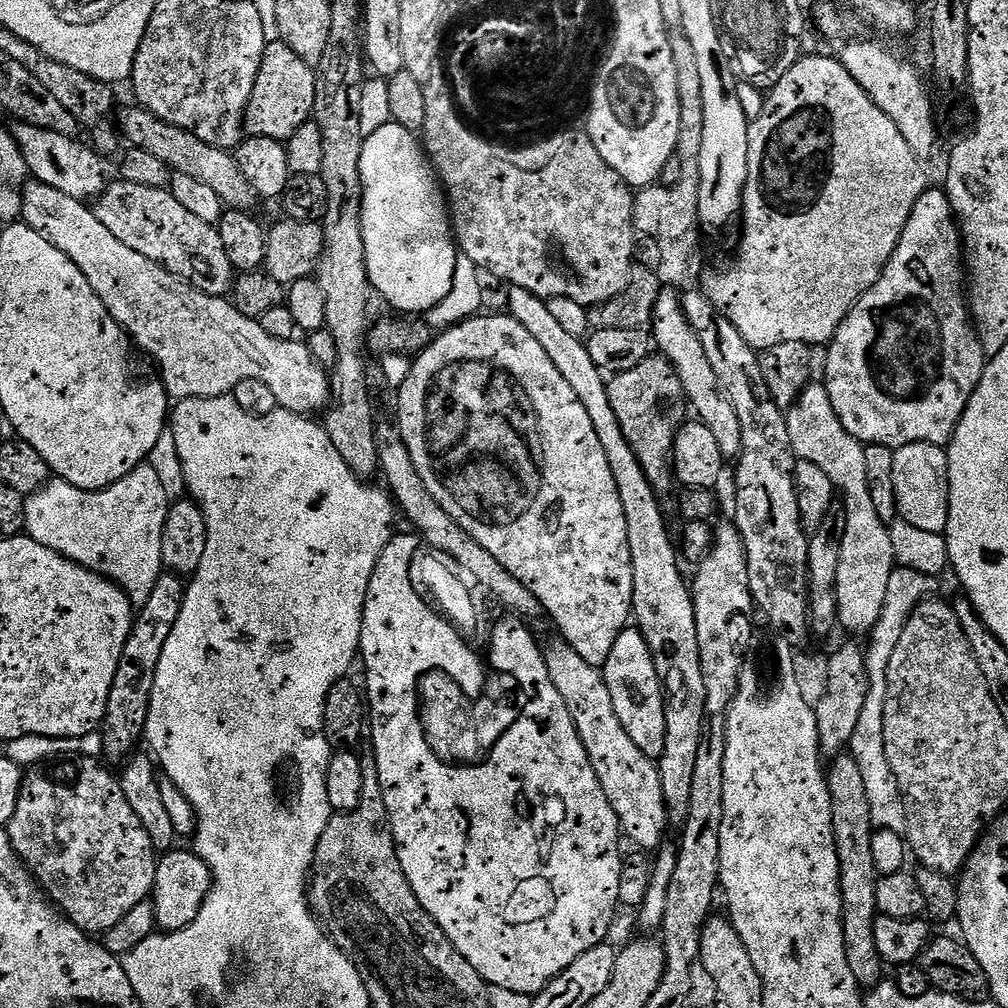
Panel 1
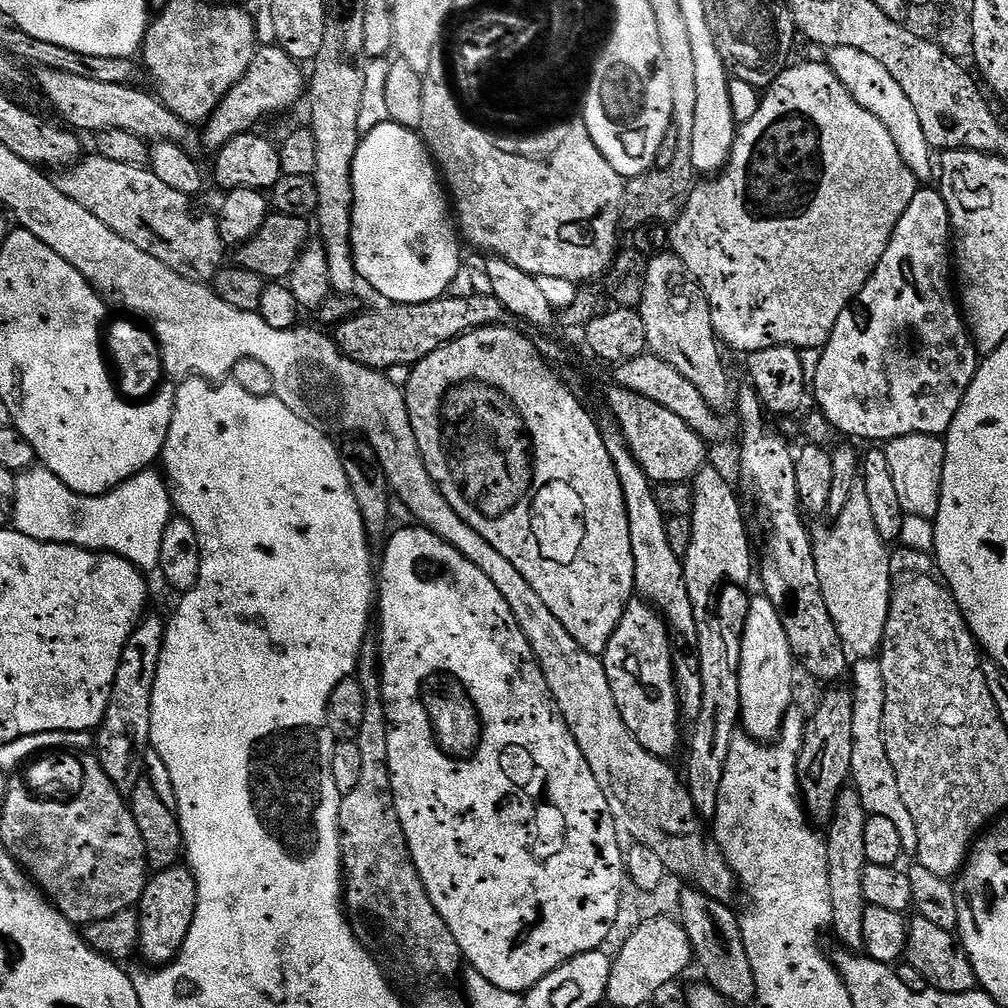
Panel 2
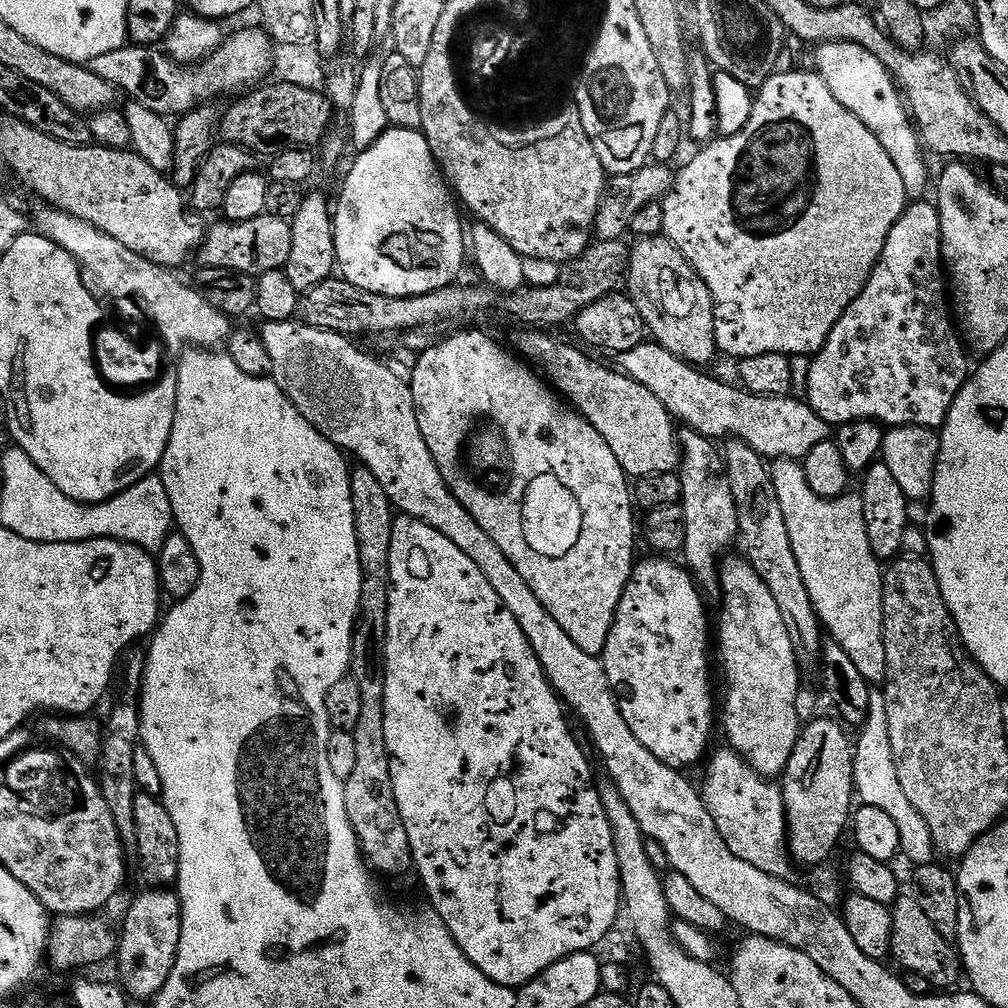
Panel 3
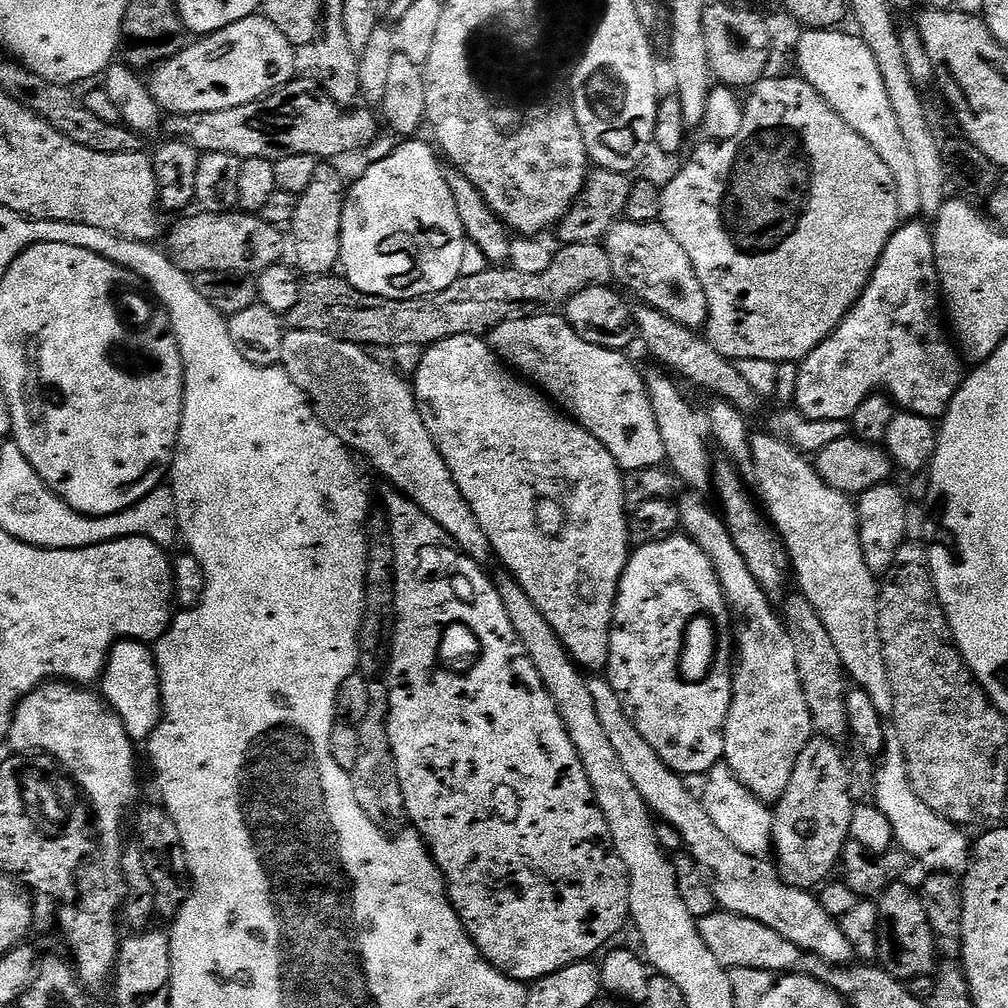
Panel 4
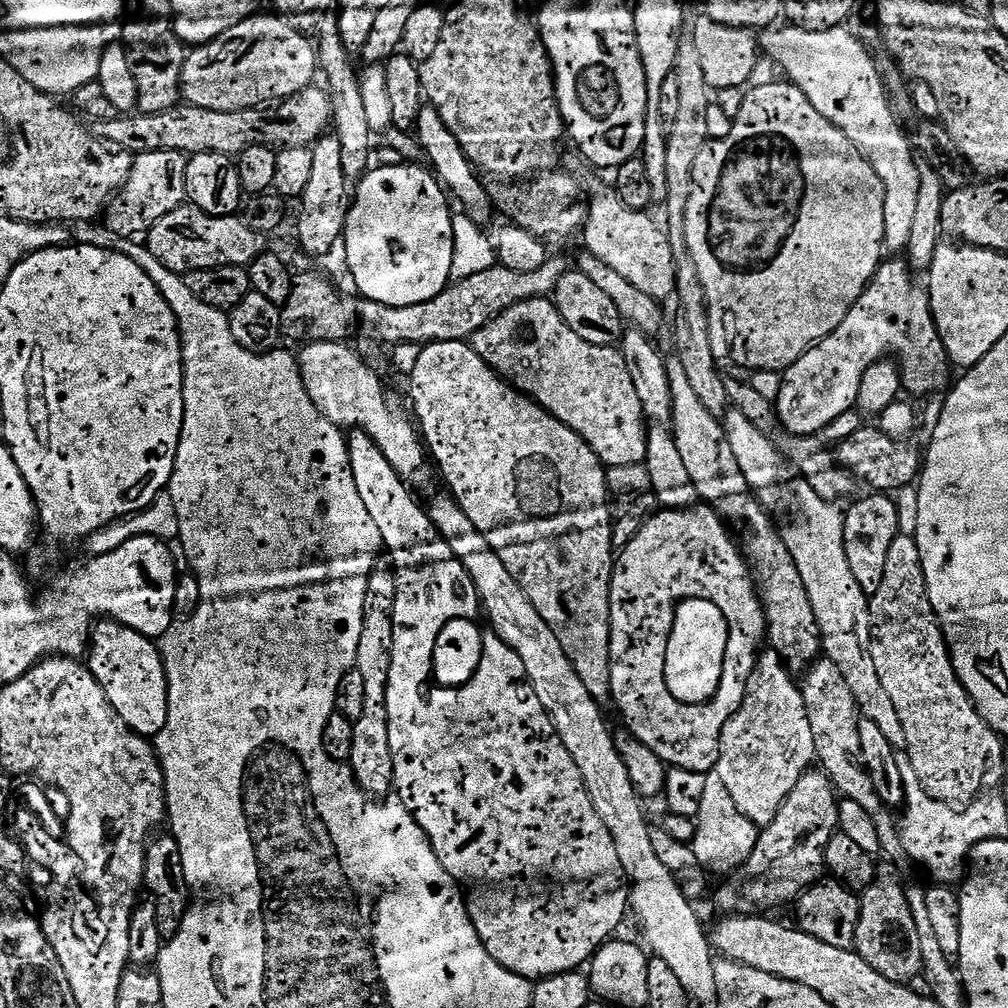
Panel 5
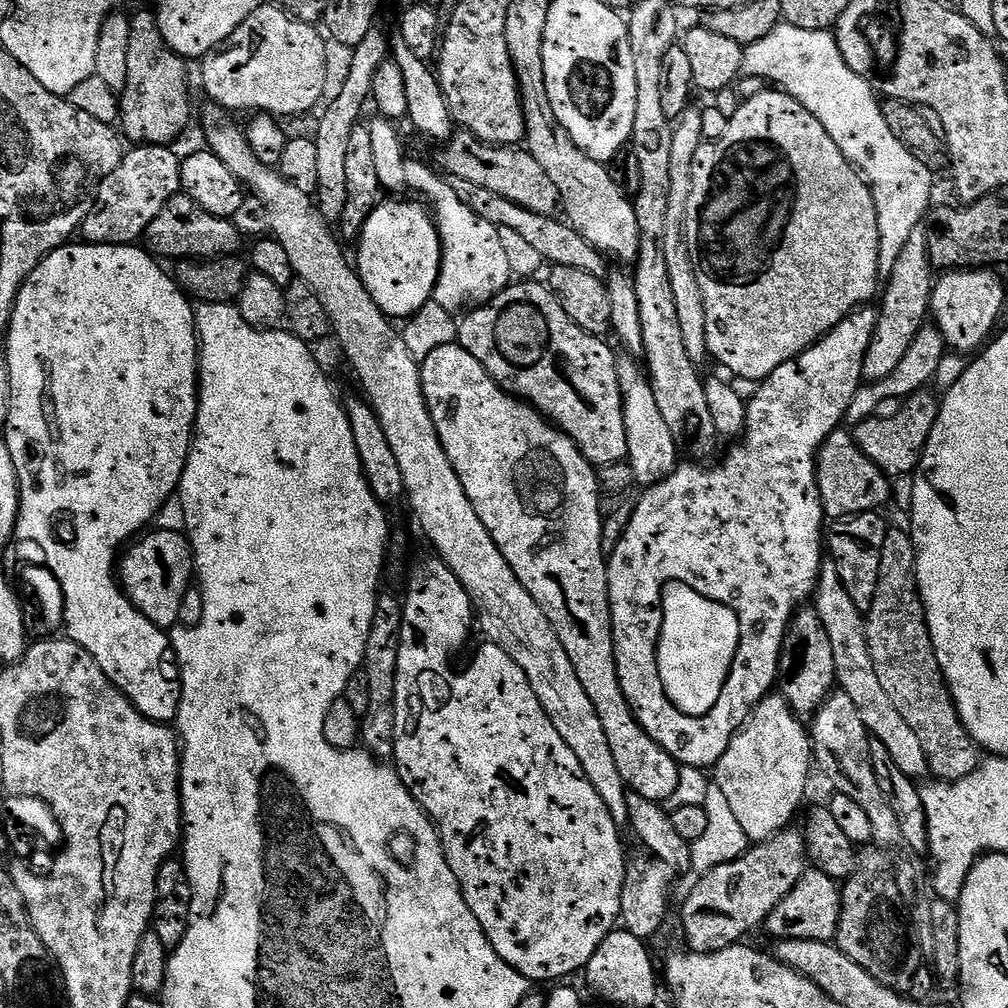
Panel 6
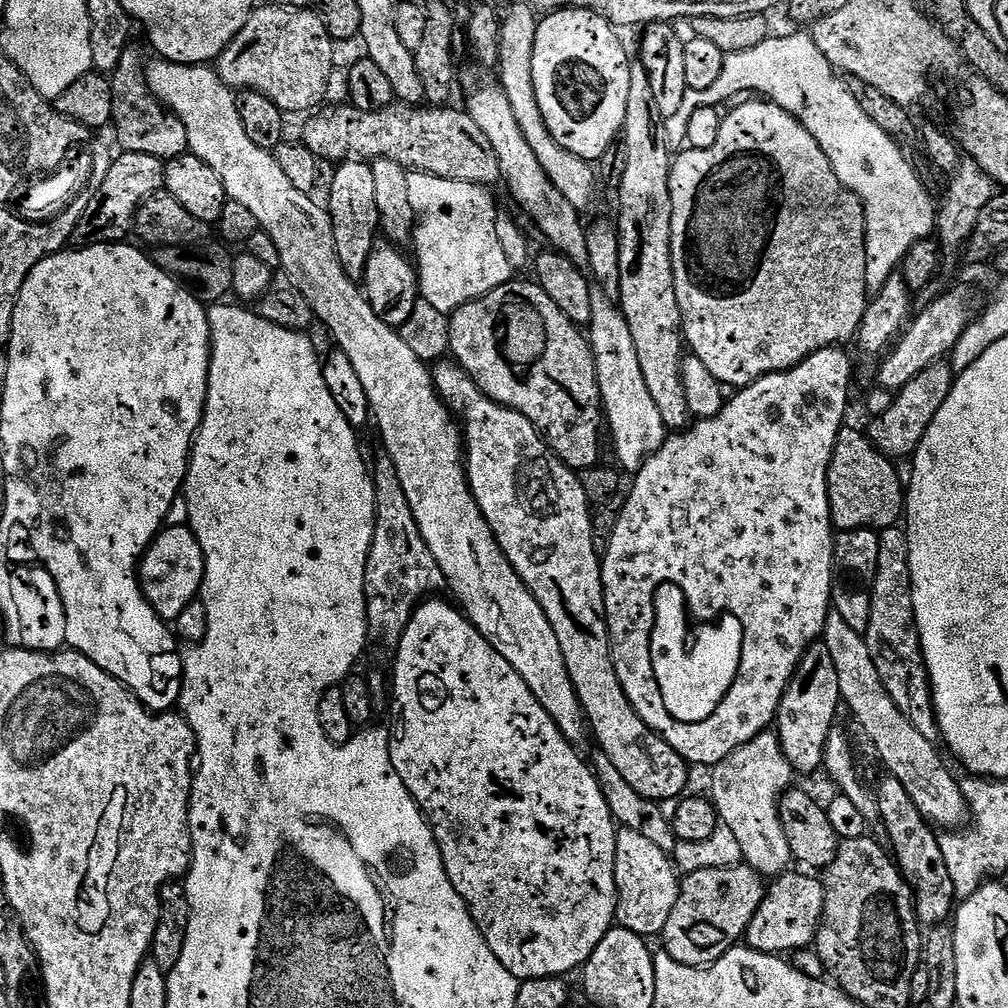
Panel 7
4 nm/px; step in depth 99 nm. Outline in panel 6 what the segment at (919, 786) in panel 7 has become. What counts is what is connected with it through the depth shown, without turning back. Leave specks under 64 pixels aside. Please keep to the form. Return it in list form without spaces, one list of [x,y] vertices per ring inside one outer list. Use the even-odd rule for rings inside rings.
[[[831,566],[825,567],[820,573],[820,581],[816,583],[814,593],[814,607],[820,615],[826,634],[830,634],[830,647],[834,649],[834,670],[839,691],[850,694],[850,699],[854,701],[869,737],[886,746],[890,758],[894,758],[902,774],[913,778],[927,777],[928,763],[922,744],[918,742],[918,738],[914,738],[914,730],[906,726],[902,714],[894,710],[886,690],[882,690],[882,682],[878,682],[878,674],[874,674],[874,662],[870,658],[868,639],[864,633],[865,617],[856,609],[854,602],[850,602],[850,596],[842,586],[836,569]]]

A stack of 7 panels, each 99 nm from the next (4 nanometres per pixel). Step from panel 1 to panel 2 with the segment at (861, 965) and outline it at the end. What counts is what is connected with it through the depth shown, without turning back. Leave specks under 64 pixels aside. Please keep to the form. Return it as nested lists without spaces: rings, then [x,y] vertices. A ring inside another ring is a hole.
[[[845,786],[838,794],[836,810],[826,826],[826,862],[830,878],[830,910],[832,911],[831,931],[836,932],[837,938],[844,943],[841,945],[848,950],[860,950],[864,947],[862,918],[870,905],[862,894],[862,876],[869,863],[866,858],[866,822],[869,815],[865,797],[863,800],[852,786]]]

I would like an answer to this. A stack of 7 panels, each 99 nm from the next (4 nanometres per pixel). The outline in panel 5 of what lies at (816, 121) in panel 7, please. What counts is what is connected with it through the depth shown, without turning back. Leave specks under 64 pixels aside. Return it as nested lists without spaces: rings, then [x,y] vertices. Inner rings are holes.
[[[795,26],[777,27],[763,37],[762,48],[780,63],[787,79],[806,94],[810,106],[822,114],[838,130],[846,134],[846,138],[855,148],[860,149],[865,156],[874,158],[876,173],[884,183],[884,247],[889,253],[900,254],[908,247],[910,229],[914,222],[914,213],[918,206],[918,186],[920,185],[920,170],[917,161],[907,160],[906,157],[914,152],[913,145],[908,145],[904,137],[901,121],[897,120],[888,104],[888,93],[882,79],[881,69],[876,69],[870,53],[864,49],[864,44],[847,27],[831,28],[821,32],[811,32]]]

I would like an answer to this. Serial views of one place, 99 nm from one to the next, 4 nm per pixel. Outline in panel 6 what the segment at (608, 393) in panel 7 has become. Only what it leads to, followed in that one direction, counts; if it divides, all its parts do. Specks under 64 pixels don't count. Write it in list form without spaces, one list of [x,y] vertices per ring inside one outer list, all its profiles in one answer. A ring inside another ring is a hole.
[[[624,354],[617,359],[616,369],[620,393],[624,396],[624,422],[626,424],[626,446],[628,447],[626,462],[634,470],[637,484],[651,486],[662,482],[678,467],[678,459],[676,460],[678,446],[662,418],[662,413],[658,411],[654,390],[641,365],[633,357]]]

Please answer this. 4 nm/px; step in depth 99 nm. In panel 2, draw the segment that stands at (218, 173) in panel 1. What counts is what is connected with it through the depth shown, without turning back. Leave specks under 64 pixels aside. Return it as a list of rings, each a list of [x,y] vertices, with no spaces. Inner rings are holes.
[[[60,68],[35,69],[36,80],[44,91],[52,108],[61,116],[69,129],[77,133],[95,134],[102,130],[128,130],[130,134],[138,134],[138,138],[149,142],[179,144],[191,154],[202,148],[202,136],[193,125],[187,124],[178,114],[174,114],[161,102],[159,96],[151,91],[143,92],[132,84],[115,84],[114,82],[94,82],[94,78],[81,76],[79,71],[63,72]]]

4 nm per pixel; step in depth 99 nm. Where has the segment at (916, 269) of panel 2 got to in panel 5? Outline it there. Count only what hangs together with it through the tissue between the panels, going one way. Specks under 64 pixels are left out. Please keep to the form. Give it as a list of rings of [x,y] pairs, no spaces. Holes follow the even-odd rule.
[[[888,259],[881,263],[858,302],[854,302],[850,314],[842,318],[842,326],[802,354],[798,362],[783,369],[784,385],[774,396],[774,403],[776,416],[787,432],[814,436],[823,433],[838,414],[853,411],[862,374],[875,360],[893,354],[900,365],[903,391],[907,395],[909,392],[909,397],[927,398],[944,388],[950,361],[932,317],[927,287],[916,285],[917,277],[907,259]]]

